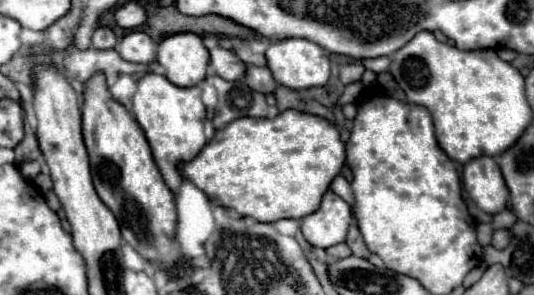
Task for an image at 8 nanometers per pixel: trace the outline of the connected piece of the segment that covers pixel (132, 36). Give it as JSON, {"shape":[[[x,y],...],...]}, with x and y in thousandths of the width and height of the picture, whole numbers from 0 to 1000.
{"shape":[[[251,105],[240,112],[225,153],[221,153],[221,180],[228,200],[243,207],[243,214],[285,214],[292,200],[288,186],[288,146],[273,112]]]}

